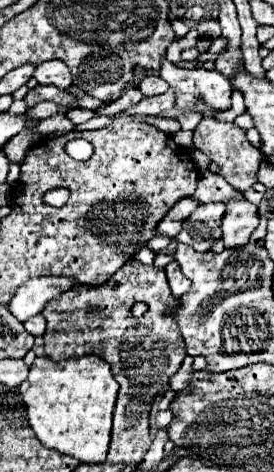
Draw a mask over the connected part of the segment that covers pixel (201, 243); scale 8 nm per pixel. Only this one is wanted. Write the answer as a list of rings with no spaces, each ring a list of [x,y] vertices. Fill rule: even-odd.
[[[208,203],[196,207],[196,211],[182,225],[178,241],[192,245],[196,251],[210,251],[212,243],[222,237],[220,223],[224,211],[226,211],[224,203]]]

